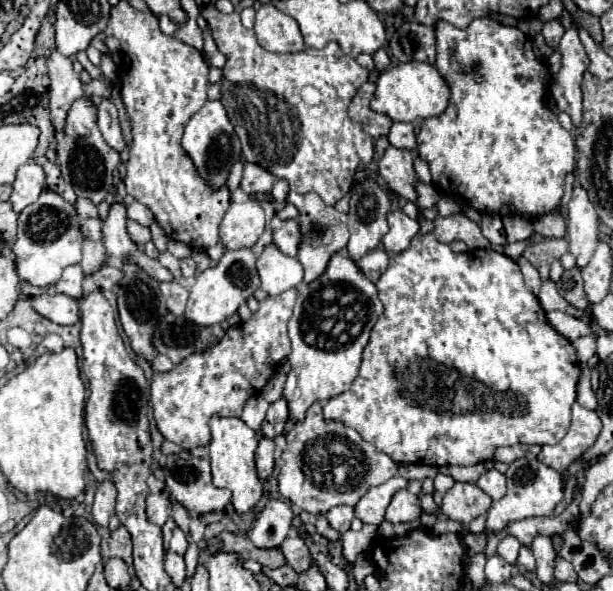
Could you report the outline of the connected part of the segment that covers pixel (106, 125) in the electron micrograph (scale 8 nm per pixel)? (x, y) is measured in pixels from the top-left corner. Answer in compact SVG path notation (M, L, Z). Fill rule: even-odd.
M101 98L97 104L97 124L99 124L99 130L105 138L105 142L113 150L121 152L125 148L125 140L123 140L121 126L117 120L117 108L113 106L113 102L109 98Z

